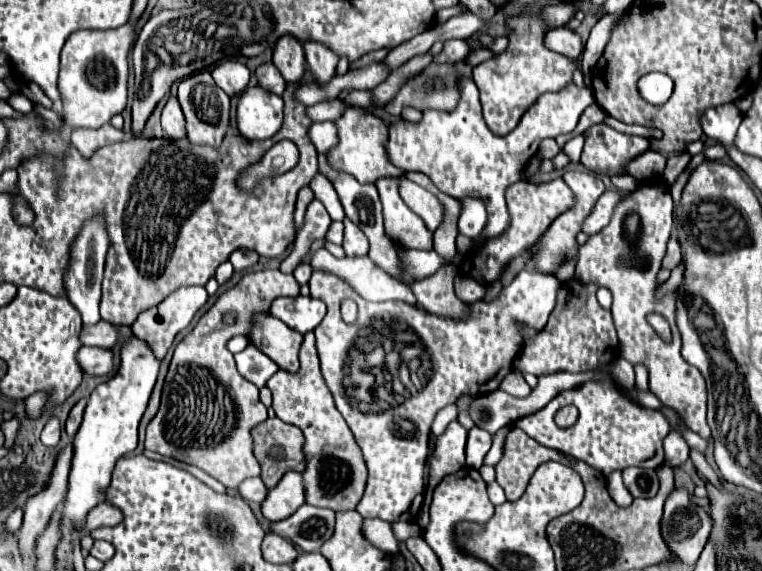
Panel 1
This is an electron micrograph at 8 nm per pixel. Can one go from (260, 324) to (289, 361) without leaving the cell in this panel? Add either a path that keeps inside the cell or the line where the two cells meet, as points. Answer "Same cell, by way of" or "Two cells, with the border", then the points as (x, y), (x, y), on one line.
Same cell, by way of (277, 341)

